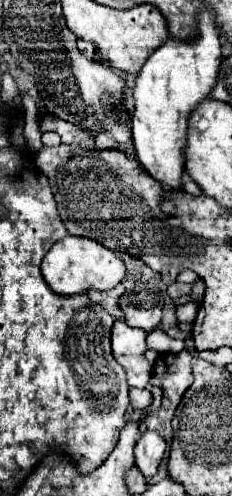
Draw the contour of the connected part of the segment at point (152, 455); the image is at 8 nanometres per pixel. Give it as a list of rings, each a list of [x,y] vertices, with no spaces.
[[[146,432],[136,444],[136,466],[148,480],[158,474],[158,466],[166,452],[166,442],[156,432]]]

